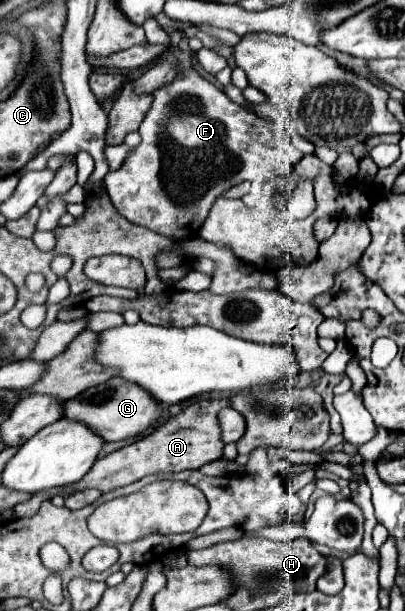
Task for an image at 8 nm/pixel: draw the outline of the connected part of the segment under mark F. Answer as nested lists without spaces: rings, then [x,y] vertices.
[[[183,69],[173,83],[157,89],[153,97],[153,107],[139,127],[141,143],[131,151],[121,169],[107,173],[105,177],[109,199],[113,199],[117,211],[135,225],[175,239],[195,237],[211,205],[223,191],[241,181],[269,181],[273,177],[287,177],[293,165],[303,157],[283,127],[277,127],[273,121],[267,121],[233,103],[221,89],[203,79],[195,69]]]

